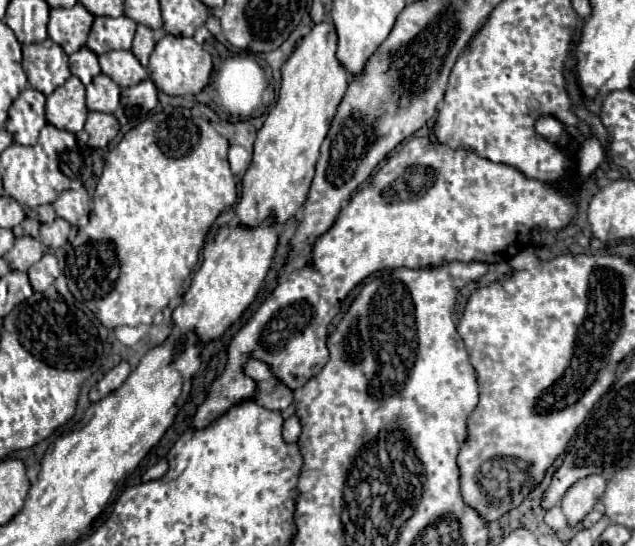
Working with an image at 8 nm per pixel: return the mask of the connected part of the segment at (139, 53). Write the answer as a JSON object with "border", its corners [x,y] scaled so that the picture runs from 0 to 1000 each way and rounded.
{"border":[[[216,48],[216,59],[213,59],[213,73],[209,73],[209,88],[206,95],[213,99],[213,106],[231,121],[231,110],[235,110],[235,99],[241,95],[244,81],[260,66],[260,55],[250,51],[250,55],[241,55],[241,51],[231,51],[231,48]]]}

